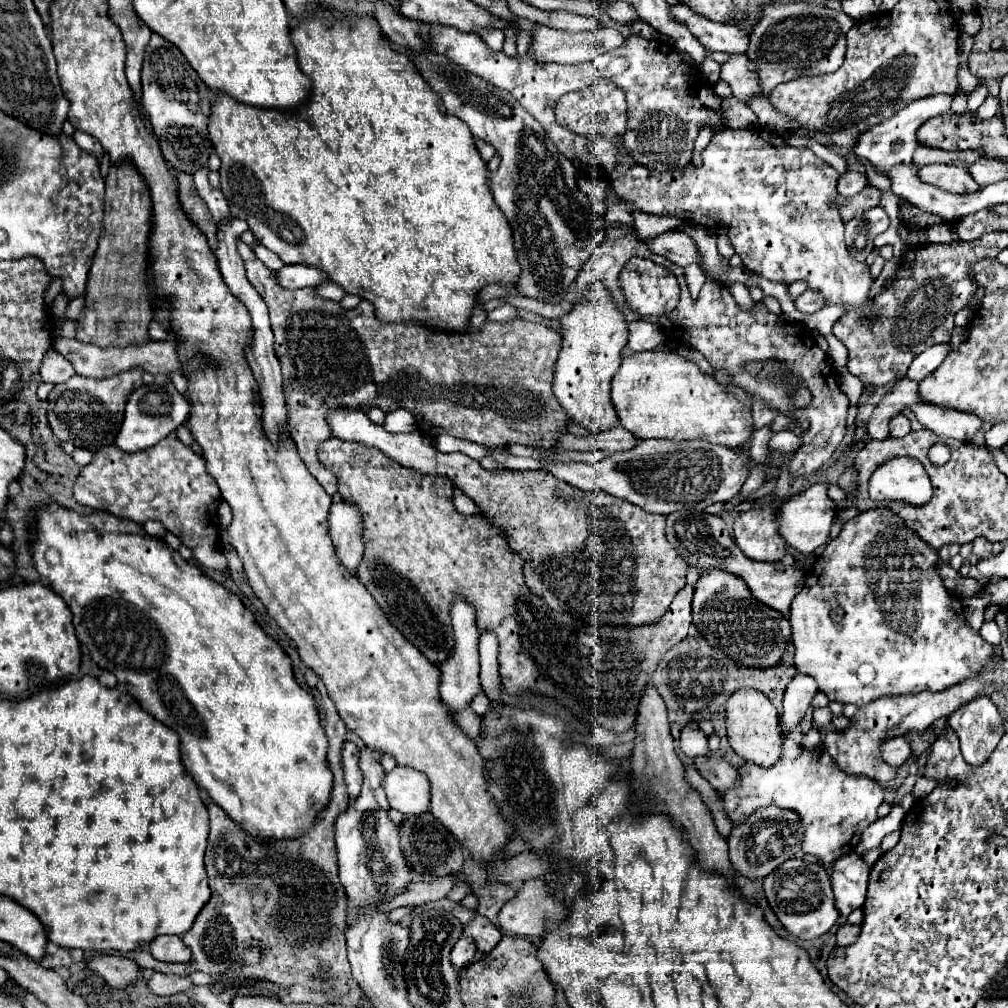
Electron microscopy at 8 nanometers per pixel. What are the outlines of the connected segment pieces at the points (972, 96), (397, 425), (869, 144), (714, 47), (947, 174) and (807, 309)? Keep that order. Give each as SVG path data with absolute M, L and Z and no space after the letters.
M978 82L978 86L972 90L972 92L966 92L966 104L968 104L968 112L974 112L986 98L988 98L988 88Z
M398 408L388 412L384 420L384 428L388 432L410 432L410 430L416 430L416 418L410 416L410 410Z
M934 94L934 96L926 96L922 100L910 102L906 108L902 108L890 120L884 120L882 124L876 124L874 128L870 128L870 132L866 132L866 136L862 136L862 140L858 140L856 156L866 158L880 172L888 172L900 164L912 164L914 150L918 148L916 130L932 116L940 116L940 114L950 112L952 100L954 100L954 94Z
M672 4L670 14L674 20L684 24L692 36L710 52L746 52L748 48L748 34L736 26L716 24L698 12L694 12L686 4Z
M948 164L920 166L918 178L922 182L934 184L934 186L938 186L942 190L950 190L950 192L974 192L974 188L978 188L978 184L968 174L968 170L958 168L958 166L948 166Z
M806 290L802 296L798 296L794 300L794 306L796 306L796 310L800 310L804 314L814 314L824 308L824 300L822 300L822 296L818 296L818 292Z

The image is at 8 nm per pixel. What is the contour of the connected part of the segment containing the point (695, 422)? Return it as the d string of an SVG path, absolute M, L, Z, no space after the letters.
M650 350L622 358L620 370L612 378L612 398L620 426L636 438L700 438L736 448L752 434L750 408L742 406L734 394L728 394L722 384L704 374L692 360L676 352Z

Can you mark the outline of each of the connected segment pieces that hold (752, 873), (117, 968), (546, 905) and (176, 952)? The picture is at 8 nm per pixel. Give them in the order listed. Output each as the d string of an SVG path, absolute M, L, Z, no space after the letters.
M768 804L752 812L742 824L734 824L728 836L728 848L732 856L732 866L748 878L762 878L776 870L782 862L796 856L802 850L804 842L804 824L798 812Z
M94 956L88 960L88 966L100 974L108 986L128 990L136 984L142 970L134 960L122 956Z
M542 880L524 882L522 890L508 900L498 914L500 930L504 934L526 938L540 936L546 918L564 918L564 906L548 892Z
M158 936L150 942L150 954L162 962L188 962L190 948L180 936Z

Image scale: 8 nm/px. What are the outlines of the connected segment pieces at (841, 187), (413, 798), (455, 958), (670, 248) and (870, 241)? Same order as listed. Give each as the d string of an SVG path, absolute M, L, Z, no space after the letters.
M848 170L848 172L840 174L840 178L838 178L838 192L842 196L850 198L850 196L856 196L866 184L868 184L868 178L866 178L864 172Z
M396 766L382 778L382 788L386 792L390 808L402 814L422 814L430 806L430 784L426 774Z
M460 938L456 944L454 944L454 948L452 948L452 952L450 952L450 960L452 960L452 964L456 966L456 968L464 968L464 966L468 966L472 960L474 960L474 954L476 954L476 946L474 946L474 942L470 940L470 938Z
M680 230L664 232L664 234L658 234L654 238L648 238L646 246L650 248L652 254L660 254L660 256L668 258L674 264L688 266L692 262L700 262L694 240L688 234L680 232Z
M868 208L862 216L848 220L846 224L846 246L854 260L866 260L874 250L874 238L888 230L888 216L884 208Z

